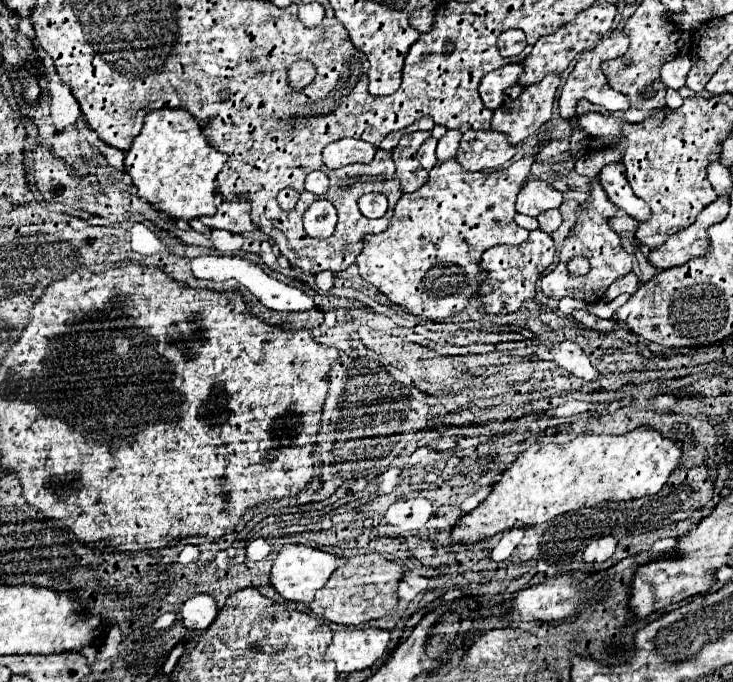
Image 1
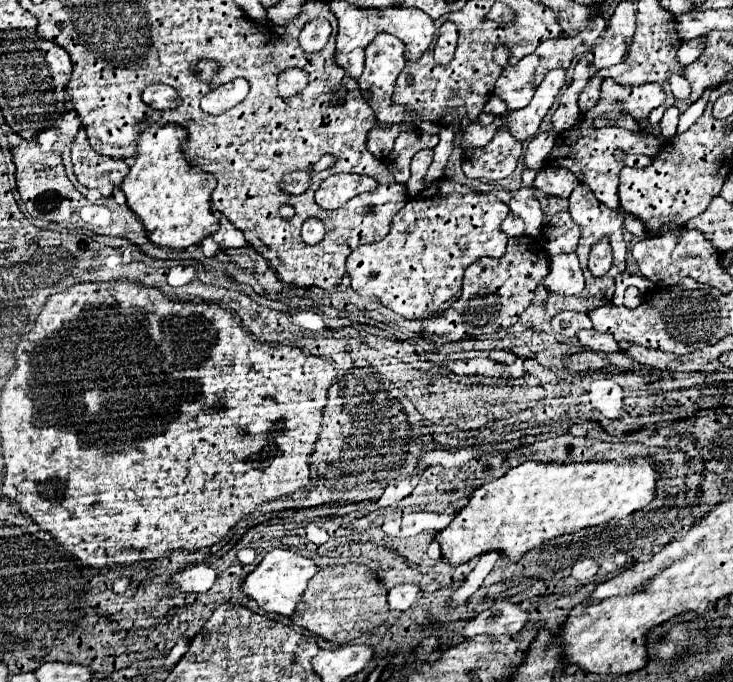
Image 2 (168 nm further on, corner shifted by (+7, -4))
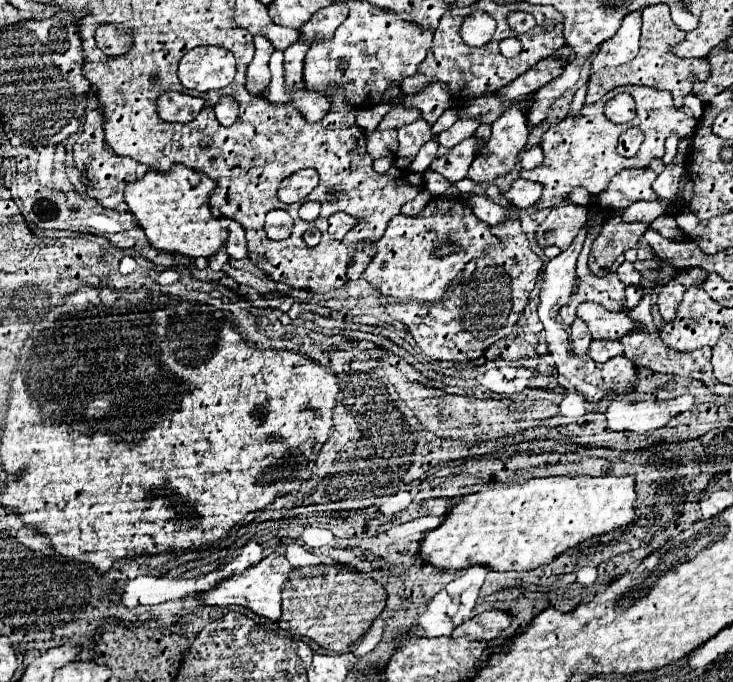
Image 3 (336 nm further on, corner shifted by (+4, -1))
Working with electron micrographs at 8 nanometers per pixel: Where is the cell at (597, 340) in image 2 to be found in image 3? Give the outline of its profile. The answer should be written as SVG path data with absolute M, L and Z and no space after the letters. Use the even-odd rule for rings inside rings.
M592 341L588 355L590 355L594 361L604 363L604 361L616 357L616 355L622 355L622 351L624 351L624 349L622 349L620 341Z

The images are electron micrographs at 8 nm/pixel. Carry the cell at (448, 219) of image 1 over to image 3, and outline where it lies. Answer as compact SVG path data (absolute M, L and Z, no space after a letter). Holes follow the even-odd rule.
M432 199L426 209L416 217L396 215L380 241L376 241L376 255L368 263L362 277L378 287L384 295L402 299L402 301L420 301L420 303L436 303L442 299L450 283L458 277L464 265L486 253L490 245L498 245L500 241L490 233L490 225L476 219L472 209L462 199ZM444 241L460 247L458 253L436 257L434 249L438 249Z

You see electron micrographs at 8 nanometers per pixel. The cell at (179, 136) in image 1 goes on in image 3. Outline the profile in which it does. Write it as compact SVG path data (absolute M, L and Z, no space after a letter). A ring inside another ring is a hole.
M176 165L170 173L156 173L150 169L142 179L126 187L126 205L154 249L182 253L190 259L210 259L226 245L228 239L228 231L212 215L208 205L212 189L214 181L210 177L184 165Z

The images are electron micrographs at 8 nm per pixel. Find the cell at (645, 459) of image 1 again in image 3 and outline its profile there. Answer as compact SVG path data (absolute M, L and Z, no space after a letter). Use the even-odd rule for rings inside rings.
M606 475L606 477L546 477L546 479L530 479L522 485L514 483L514 485L500 485L500 487L484 487L482 491L478 491L474 495L462 497L454 505L454 509L448 511L442 525L424 535L420 549L418 549L418 557L436 569L456 569L458 571L458 569L468 569L472 565L484 565L492 571L532 571L536 567L552 563L556 557L560 557L562 553L566 553L568 549L576 547L578 543L582 543L590 537L610 533L610 531L620 529L620 527L628 525L630 521L634 521L634 501L636 501L636 493L634 493L634 477L632 475L626 475L626 477L610 477L610 475Z

